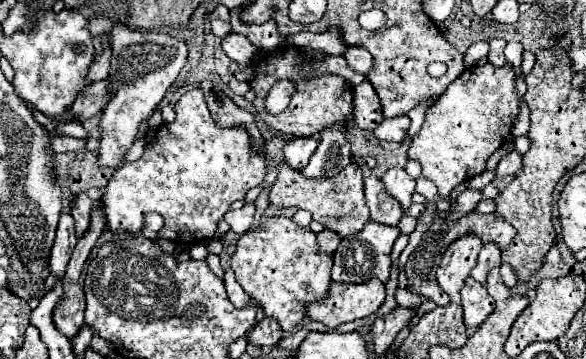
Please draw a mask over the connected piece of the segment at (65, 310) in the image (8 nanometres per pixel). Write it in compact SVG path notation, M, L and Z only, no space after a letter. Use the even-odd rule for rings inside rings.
M95 201L93 211L91 211L91 229L87 231L87 237L79 239L79 243L73 249L71 261L67 265L65 277L63 277L63 295L59 297L55 309L53 309L53 323L59 333L63 333L69 341L79 333L83 327L83 313L85 313L85 295L83 289L79 287L79 275L81 269L101 237L105 225L103 225L103 213L99 213L99 201Z

